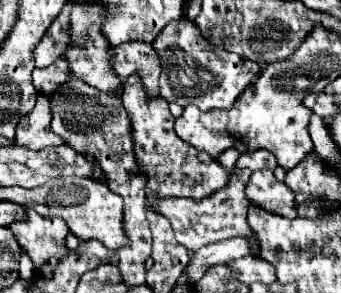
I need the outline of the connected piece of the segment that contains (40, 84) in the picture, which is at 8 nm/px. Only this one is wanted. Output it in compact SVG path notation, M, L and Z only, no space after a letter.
M61 57L46 68L35 68L32 72L32 82L39 93L50 94L68 79L68 61Z

